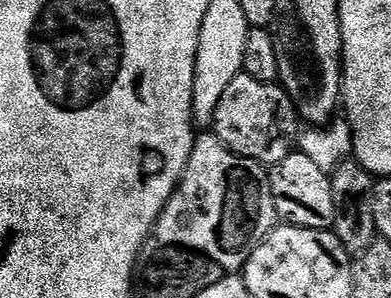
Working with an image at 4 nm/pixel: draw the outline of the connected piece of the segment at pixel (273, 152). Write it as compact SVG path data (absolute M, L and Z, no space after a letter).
M243 71L224 90L220 107L216 107L212 132L236 155L272 167L295 148L300 118L281 84L260 83L260 79L252 79Z

